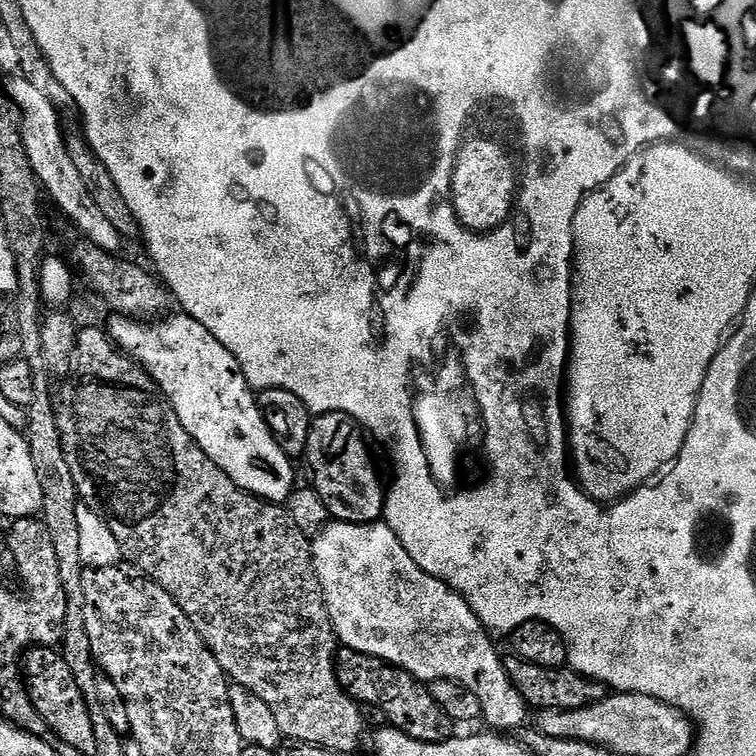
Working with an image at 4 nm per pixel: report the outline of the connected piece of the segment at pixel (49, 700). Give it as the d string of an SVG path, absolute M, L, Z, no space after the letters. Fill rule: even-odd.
M36 646L31 651L26 656L26 689L38 714L44 719L45 725L49 729L53 728L70 747L88 754L95 753L96 730L92 721L92 709L88 707L87 698L70 666L58 655L55 647Z

